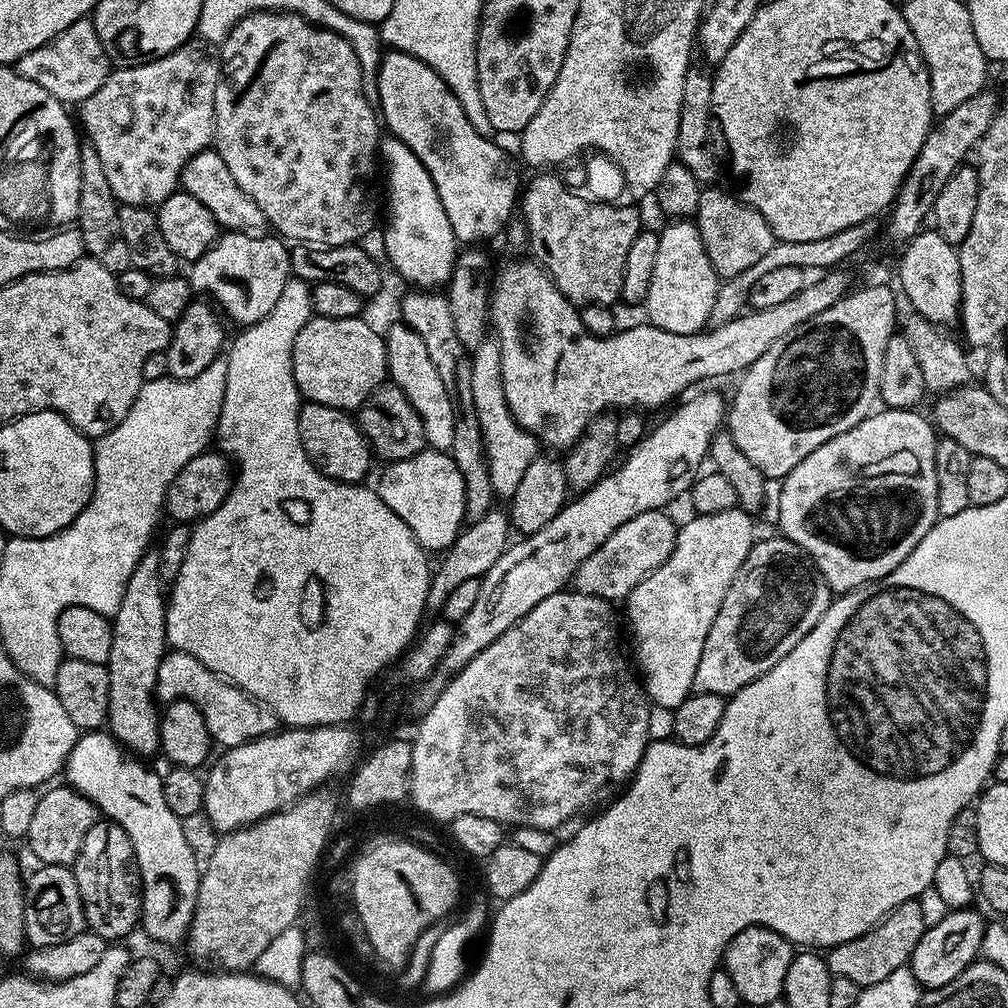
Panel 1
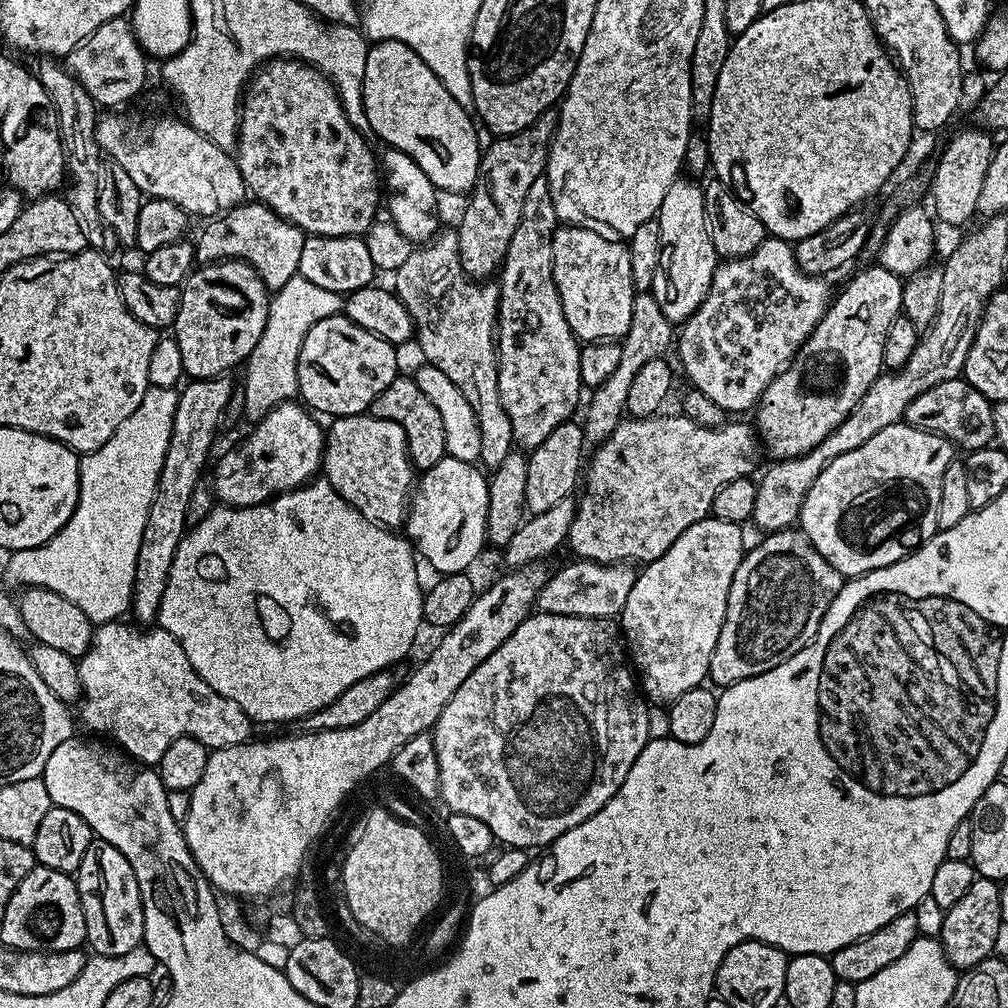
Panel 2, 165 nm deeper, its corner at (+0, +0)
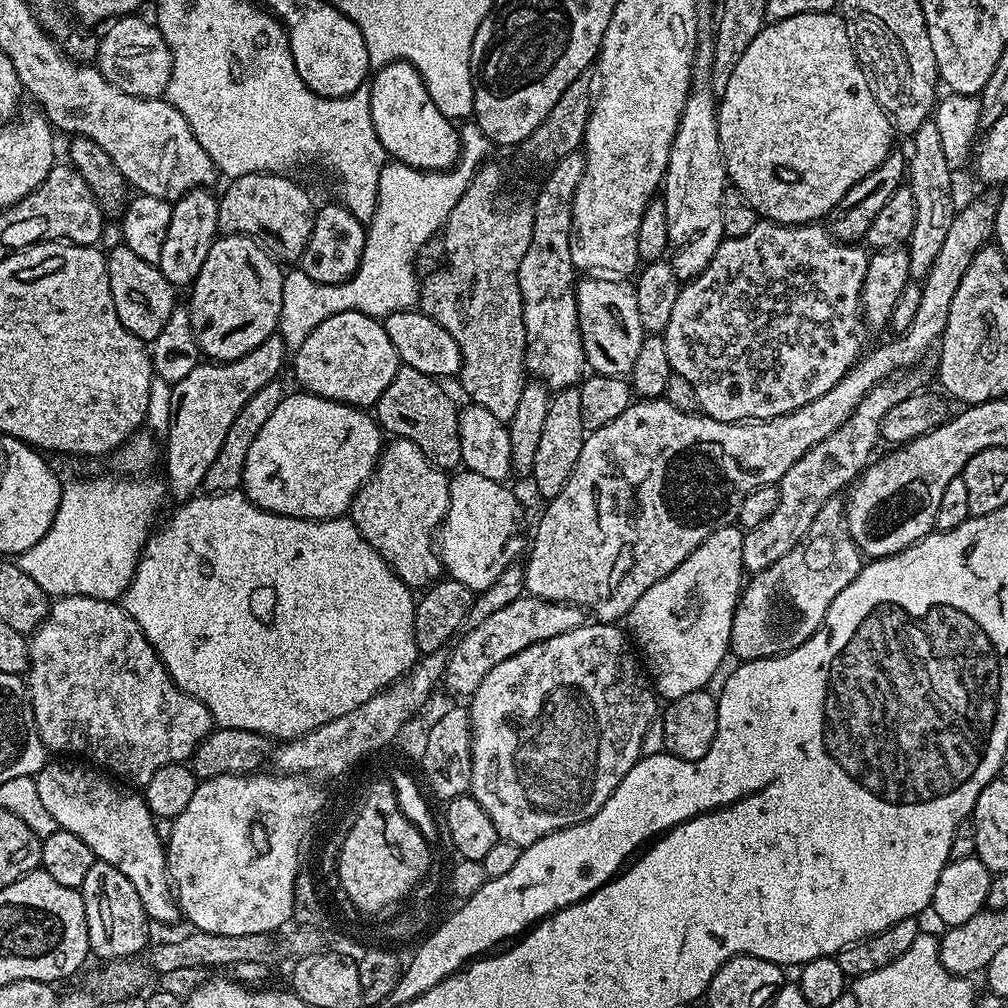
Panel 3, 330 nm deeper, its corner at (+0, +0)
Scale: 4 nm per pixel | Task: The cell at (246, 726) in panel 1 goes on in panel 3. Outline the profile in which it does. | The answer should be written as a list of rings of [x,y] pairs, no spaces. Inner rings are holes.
[[[61,596],[53,599],[48,609],[48,616],[30,636],[26,683],[28,685],[28,697],[32,703],[34,718],[38,726],[38,734],[49,753],[89,752],[97,760],[97,762],[95,761],[97,765],[105,764],[105,766],[100,766],[105,769],[113,768],[117,772],[117,774],[115,773],[117,777],[125,776],[132,783],[129,785],[132,786],[148,784],[152,775],[162,766],[191,761],[198,745],[207,738],[209,732],[213,731],[214,728],[214,721],[208,707],[198,698],[186,694],[173,682],[172,675],[164,669],[160,655],[152,649],[150,642],[142,634],[138,622],[134,622],[134,618],[130,618],[128,611],[119,603],[110,600],[99,600],[93,596]]]

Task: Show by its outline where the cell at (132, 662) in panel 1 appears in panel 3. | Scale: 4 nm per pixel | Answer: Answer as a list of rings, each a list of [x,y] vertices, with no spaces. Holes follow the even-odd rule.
[[[273,334],[262,342],[262,346],[250,350],[250,354],[237,360],[202,362],[197,368],[190,370],[190,374],[186,374],[186,378],[182,378],[182,382],[171,385],[170,410],[172,417],[166,433],[168,445],[165,448],[163,445],[162,448],[162,468],[164,464],[164,472],[168,475],[168,488],[172,491],[176,502],[190,500],[201,491],[206,478],[206,470],[210,470],[211,464],[214,463],[214,457],[218,454],[218,449],[222,447],[222,442],[225,440],[234,418],[238,418],[238,410],[242,410],[242,406],[246,406],[246,402],[250,402],[250,398],[254,394],[258,394],[258,390],[262,390],[262,386],[266,386],[281,375],[279,372],[284,368],[284,356],[288,355],[289,351],[284,345],[284,339],[279,334]]]

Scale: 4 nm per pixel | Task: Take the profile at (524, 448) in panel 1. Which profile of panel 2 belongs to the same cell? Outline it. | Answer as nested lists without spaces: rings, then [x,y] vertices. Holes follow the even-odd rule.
[[[547,175],[540,176],[526,194],[526,206],[522,206],[522,222],[510,238],[510,250],[498,273],[500,285],[500,309],[496,311],[496,365],[498,366],[498,398],[502,398],[502,410],[510,418],[513,441],[521,449],[531,450],[546,442],[553,430],[569,423],[572,416],[581,407],[580,371],[578,358],[581,345],[573,336],[562,314],[562,302],[554,286],[554,246],[552,239],[556,233],[558,221],[554,210],[554,198],[550,198],[550,186]]]

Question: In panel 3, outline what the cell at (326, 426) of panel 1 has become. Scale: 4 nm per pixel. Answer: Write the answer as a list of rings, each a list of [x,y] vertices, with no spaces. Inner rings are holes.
[[[392,438],[383,445],[380,460],[372,477],[358,490],[358,494],[352,500],[350,519],[354,527],[362,534],[362,538],[378,554],[384,557],[392,573],[404,583],[407,588],[423,590],[436,583],[442,576],[440,553],[434,543],[434,537],[444,522],[444,515],[448,509],[448,482],[449,477],[445,469],[435,468],[414,446],[414,442]]]

